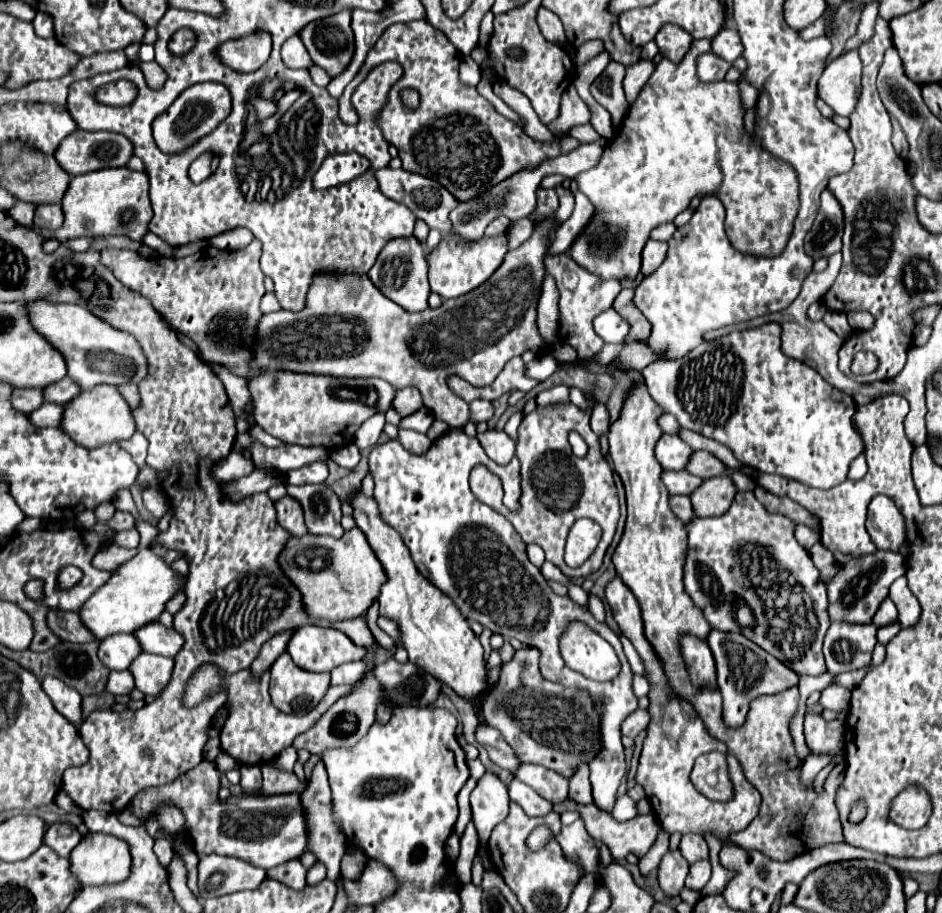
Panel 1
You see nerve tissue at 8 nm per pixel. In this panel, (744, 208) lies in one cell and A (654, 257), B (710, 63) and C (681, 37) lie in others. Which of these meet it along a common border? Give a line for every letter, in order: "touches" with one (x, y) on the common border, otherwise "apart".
A: touches (641, 254)
B: touches (698, 73)
C: touches (683, 56)

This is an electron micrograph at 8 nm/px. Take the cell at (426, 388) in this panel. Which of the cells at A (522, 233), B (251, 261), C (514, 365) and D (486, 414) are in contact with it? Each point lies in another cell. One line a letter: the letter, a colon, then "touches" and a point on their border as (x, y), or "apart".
A: touches (525, 240)
B: touches (255, 342)
C: touches (500, 371)
D: touches (470, 412)

